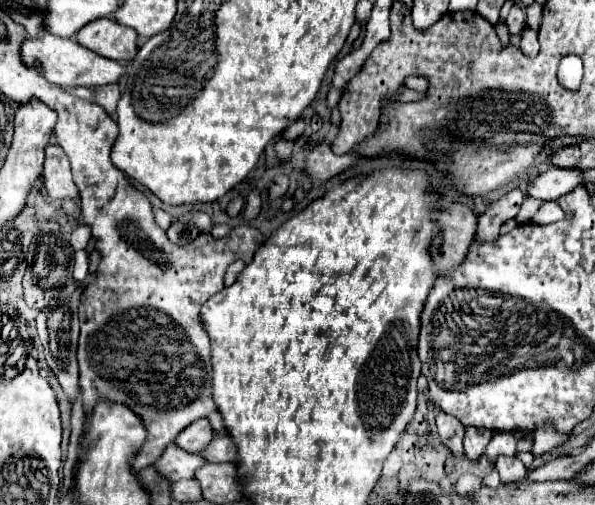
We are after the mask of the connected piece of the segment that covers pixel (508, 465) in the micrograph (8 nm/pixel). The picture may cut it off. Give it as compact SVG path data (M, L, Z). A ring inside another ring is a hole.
M499 455L495 461L495 469L501 475L501 483L513 483L513 481L521 481L523 477L527 477L527 469L517 457Z

